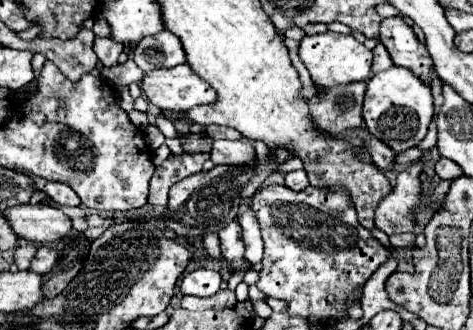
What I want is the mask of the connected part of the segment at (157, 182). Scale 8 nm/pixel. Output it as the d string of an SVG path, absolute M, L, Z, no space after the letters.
M183 154L179 158L169 156L161 166L157 166L157 170L155 170L153 178L151 178L149 204L153 208L165 208L169 188L175 182L199 172L207 158L209 158L209 154Z

